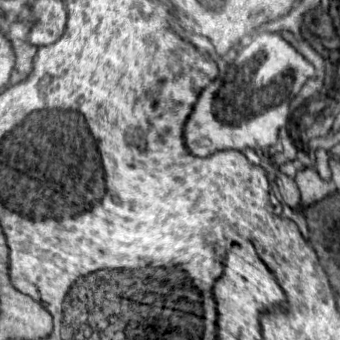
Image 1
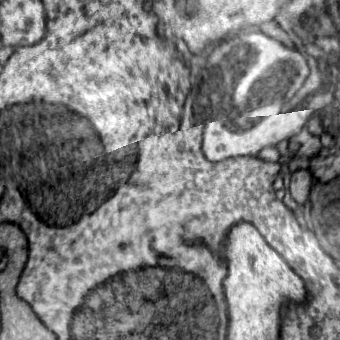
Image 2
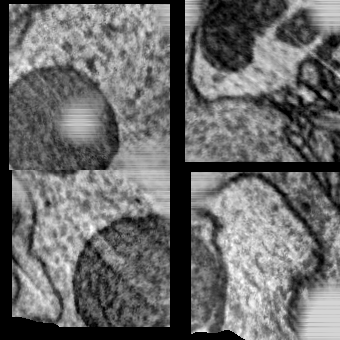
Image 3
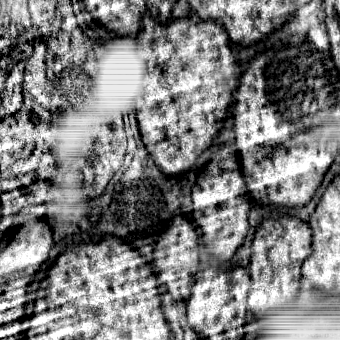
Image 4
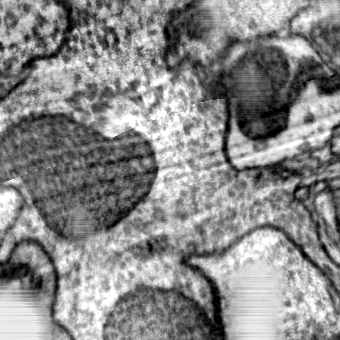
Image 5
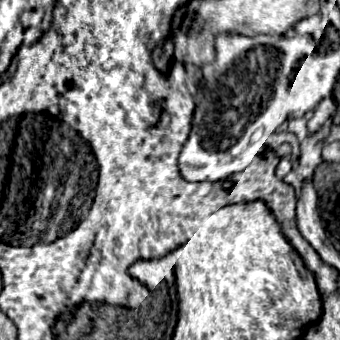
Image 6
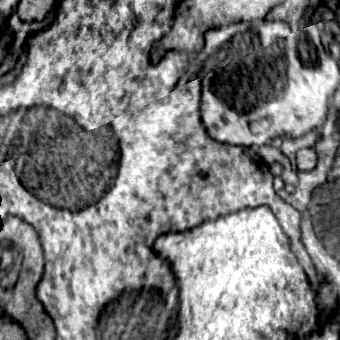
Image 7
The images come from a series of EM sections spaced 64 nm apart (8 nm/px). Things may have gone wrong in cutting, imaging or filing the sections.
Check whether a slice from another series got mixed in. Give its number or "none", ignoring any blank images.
4

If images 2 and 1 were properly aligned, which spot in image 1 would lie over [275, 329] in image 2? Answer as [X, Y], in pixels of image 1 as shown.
[261, 339]

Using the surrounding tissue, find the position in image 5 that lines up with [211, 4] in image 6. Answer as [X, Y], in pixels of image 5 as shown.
[216, 7]

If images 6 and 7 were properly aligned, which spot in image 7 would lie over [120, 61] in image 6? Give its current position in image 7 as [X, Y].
[122, 48]

